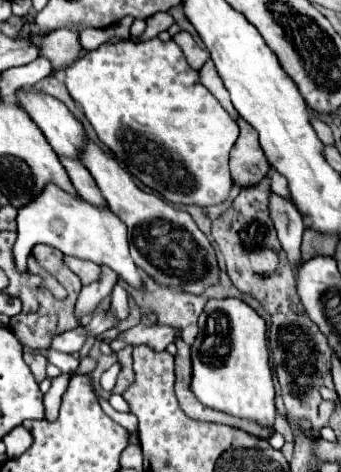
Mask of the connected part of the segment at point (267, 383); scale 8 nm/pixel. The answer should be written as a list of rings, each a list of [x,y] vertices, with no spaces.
[[[237,298],[227,300],[209,300],[203,314],[199,316],[199,334],[191,344],[191,392],[213,410],[221,410],[225,414],[259,422],[261,426],[271,426],[271,434],[265,438],[273,448],[281,450],[285,440],[279,432],[275,432],[275,388],[273,376],[269,368],[269,350],[265,342],[265,320],[245,302]]]

